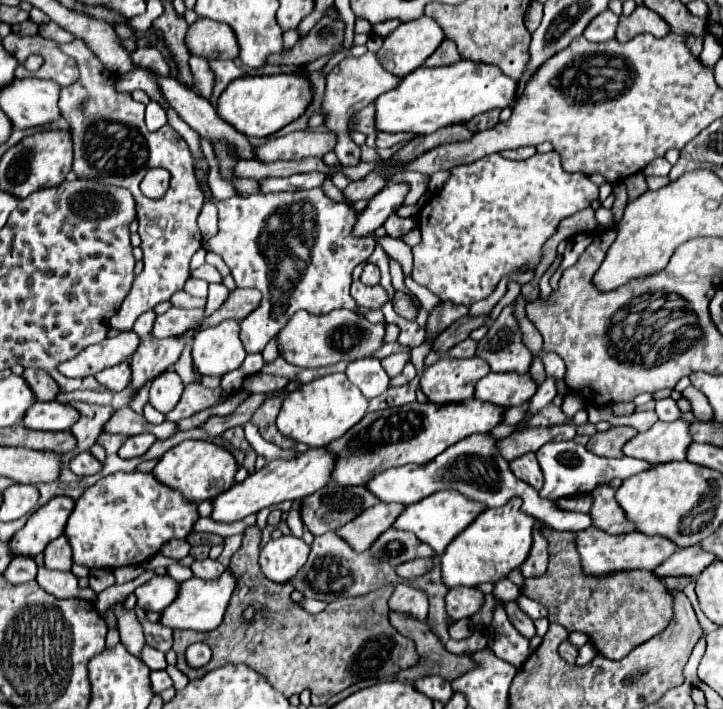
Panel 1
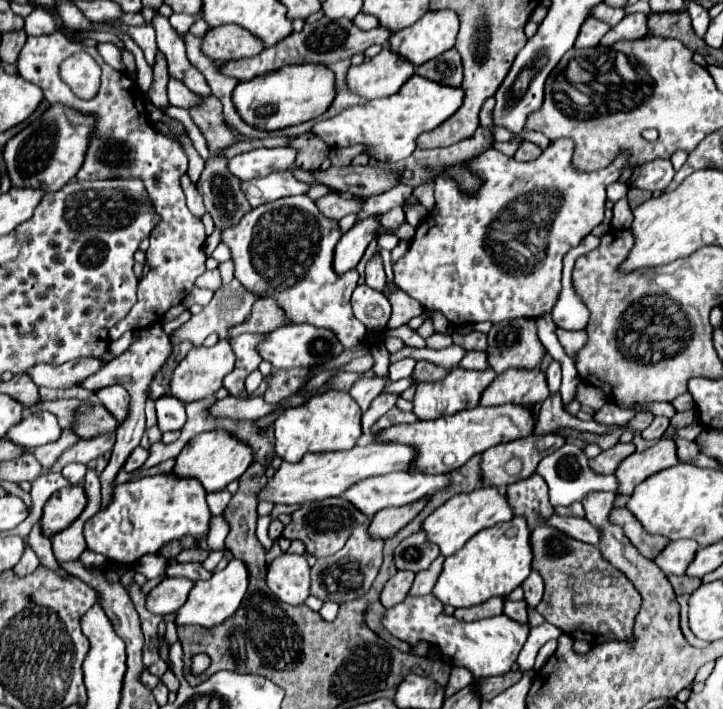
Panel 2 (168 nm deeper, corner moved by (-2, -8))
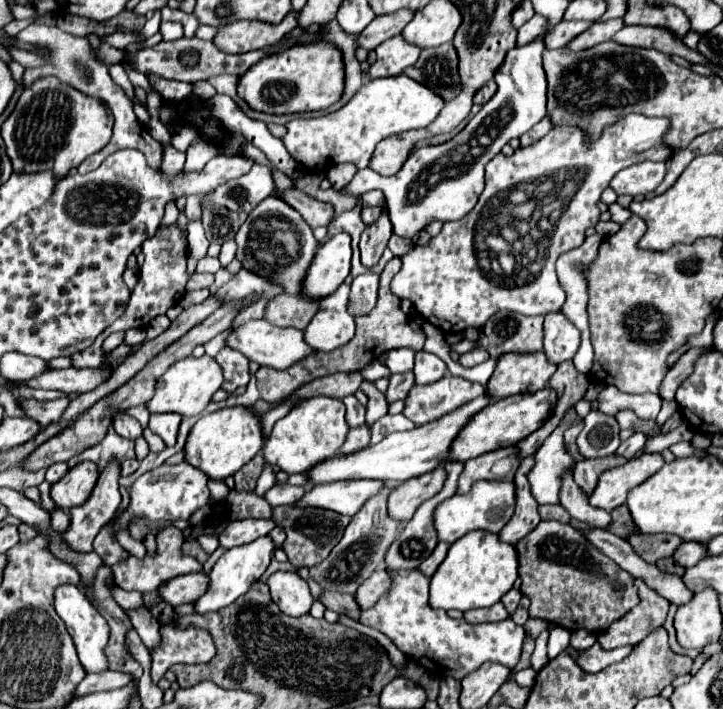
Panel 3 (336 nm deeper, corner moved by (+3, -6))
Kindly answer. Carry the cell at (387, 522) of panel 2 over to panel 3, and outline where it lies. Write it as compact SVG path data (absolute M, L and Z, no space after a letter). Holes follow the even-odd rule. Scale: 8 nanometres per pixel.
M439 466L433 472L427 472L423 476L417 476L399 484L389 494L389 500L387 500L389 516L393 516L393 520L397 522L409 522L415 510L443 488L445 478L447 478L447 472L443 470L443 466Z

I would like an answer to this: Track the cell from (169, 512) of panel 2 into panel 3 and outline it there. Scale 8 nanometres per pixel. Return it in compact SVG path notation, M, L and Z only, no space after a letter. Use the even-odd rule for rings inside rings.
M181 462L177 466L159 466L151 472L145 472L143 476L139 476L131 488L129 488L129 504L125 510L119 512L119 516L111 522L111 528L113 528L113 540L117 542L117 534L121 530L129 530L129 524L131 520L137 520L137 518L149 518L151 522L157 522L157 520L167 520L167 522L175 522L175 520L189 520L197 510L205 508L205 504L209 502L209 490L207 490L207 476L187 464L187 462Z

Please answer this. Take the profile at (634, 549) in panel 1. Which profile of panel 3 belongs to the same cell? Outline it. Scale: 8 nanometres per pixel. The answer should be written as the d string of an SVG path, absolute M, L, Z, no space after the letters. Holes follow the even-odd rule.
M685 542L681 544L681 548L677 548L677 552L673 552L673 560L681 566L681 568L691 568L693 564L697 564L703 556L705 556L705 546L697 544L697 542Z

